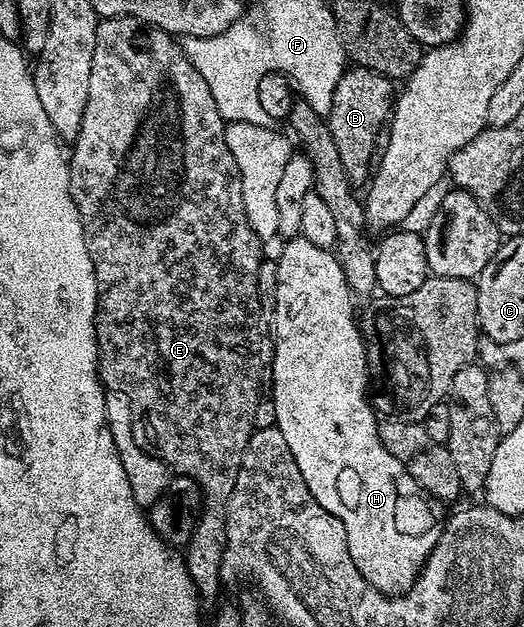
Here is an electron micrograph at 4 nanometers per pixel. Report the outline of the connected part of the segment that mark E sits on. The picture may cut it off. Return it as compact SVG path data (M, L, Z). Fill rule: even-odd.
M129 17L101 19L98 22L95 54L91 56L91 85L87 85L87 109L83 109L81 128L71 143L73 156L70 154L67 159L69 192L75 201L75 209L79 209L85 244L97 278L97 374L110 392L127 397L133 410L133 429L138 440L155 453L174 476L185 475L201 486L203 510L184 548L183 562L193 588L205 605L217 599L223 549L227 541L225 506L235 489L235 477L239 477L245 446L258 422L257 402L261 399L261 382L264 379L266 382L273 362L273 337L270 328L261 324L261 299L257 296L261 243L249 224L251 215L245 210L241 196L241 178L237 176L237 166L225 144L225 125L226 120L222 119L215 105L215 97L211 97L211 89L207 89L207 81L203 81L203 77L199 77L197 70L189 64L184 46L174 36Z

